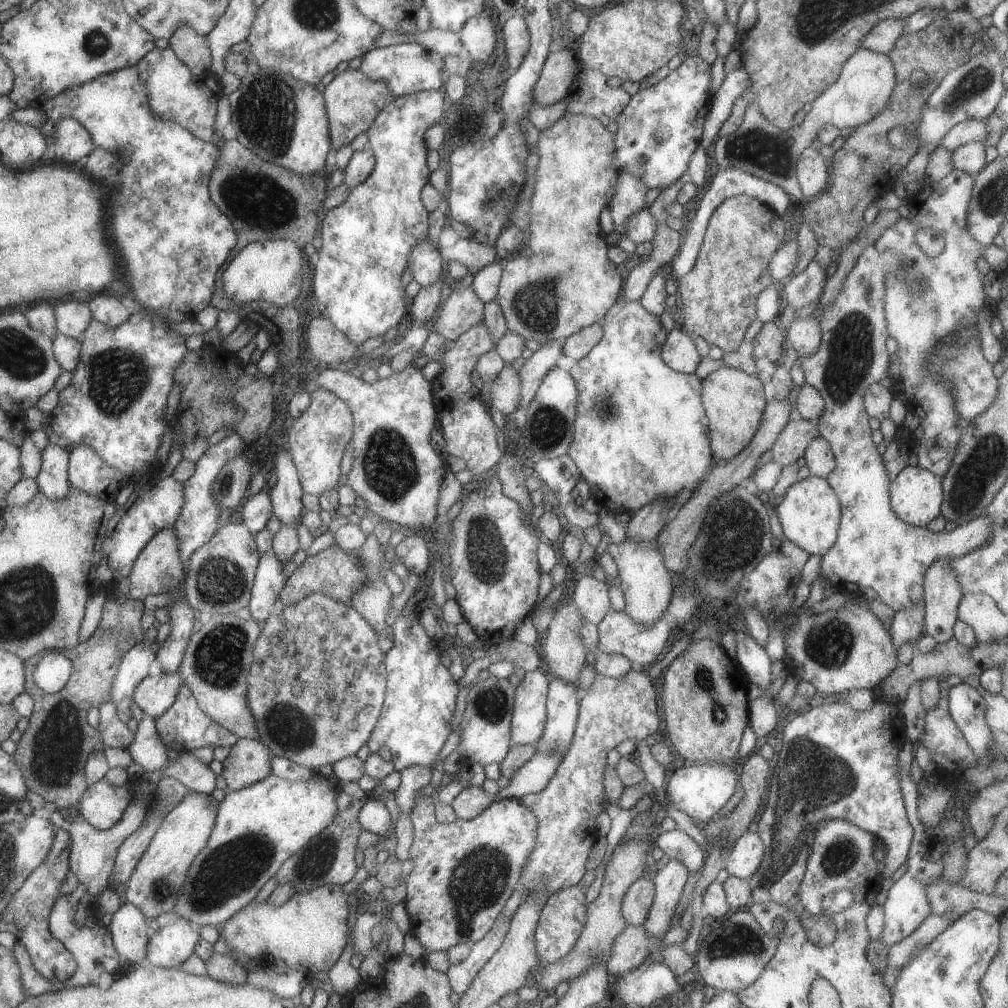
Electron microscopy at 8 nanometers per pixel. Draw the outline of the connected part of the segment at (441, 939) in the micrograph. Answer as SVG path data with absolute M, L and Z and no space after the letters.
M417 792L414 805L408 814L414 832L409 851L413 868L405 877L406 893L403 900L411 920L409 934L417 938L426 954L436 950L447 950L459 943L472 945L487 934L518 883L528 854L534 847L538 828L538 820L533 811L520 799L509 797L493 800L483 812L472 819L457 818L451 824L437 822L434 802L435 799L431 796Z

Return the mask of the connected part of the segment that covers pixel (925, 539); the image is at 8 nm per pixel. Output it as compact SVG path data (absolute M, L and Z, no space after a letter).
M873 244L865 245L844 278L841 290L818 320L821 331L818 349L800 359L805 384L816 388L824 400L823 414L818 418L818 434L828 442L835 459L835 468L826 481L840 502L838 533L833 546L822 554L820 574L837 588L841 588L843 584L855 584L858 592L861 588L872 588L877 599L894 611L915 606L922 600L924 574L935 559L960 557L977 550L988 543L992 533L992 520L985 515L979 515L964 525L957 525L949 532L934 533L927 527L908 525L891 508L888 493L891 479L882 456L877 453L876 446L871 441L871 429L867 423L869 416L864 409L864 392L870 384L887 381L890 355L885 347L888 332L884 317L884 276L887 272L895 273L899 268L900 258L895 253L880 253Z

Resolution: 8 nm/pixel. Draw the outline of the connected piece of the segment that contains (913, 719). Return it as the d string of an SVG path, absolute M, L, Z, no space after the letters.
M919 679L911 684L905 693L906 697L904 698L903 706L899 710L904 720L906 738L914 745L924 731L924 720L926 717L926 712L920 699L921 683L922 679Z

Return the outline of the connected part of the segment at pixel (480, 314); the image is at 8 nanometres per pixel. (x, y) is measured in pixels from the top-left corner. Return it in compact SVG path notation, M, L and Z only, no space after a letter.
M459 282L447 287L440 310L432 320L434 332L453 342L484 317L484 302L481 302L469 286L459 287Z

